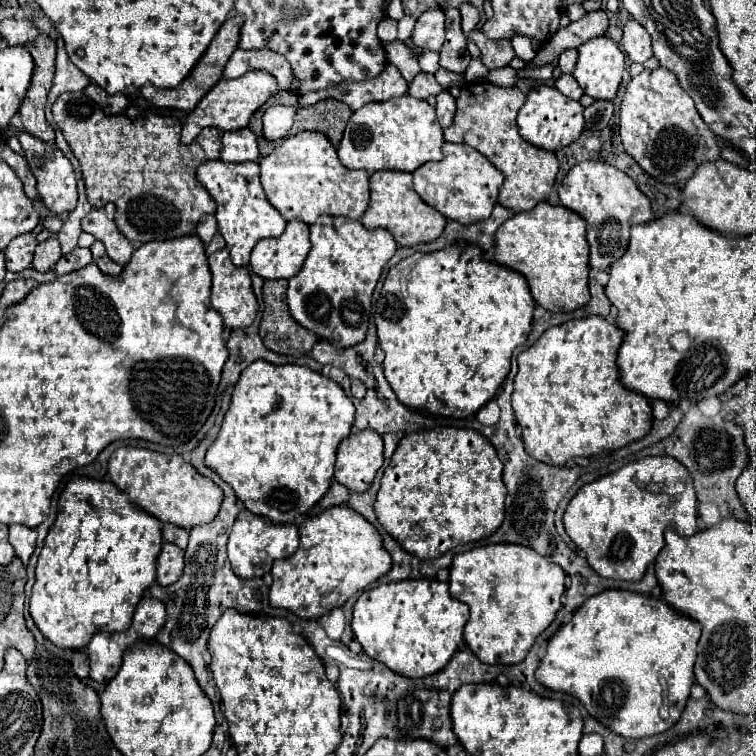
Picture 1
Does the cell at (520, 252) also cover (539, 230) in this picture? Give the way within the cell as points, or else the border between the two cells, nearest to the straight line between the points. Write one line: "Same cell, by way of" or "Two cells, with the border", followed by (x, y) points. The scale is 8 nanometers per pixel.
Same cell, by way of (534, 244)

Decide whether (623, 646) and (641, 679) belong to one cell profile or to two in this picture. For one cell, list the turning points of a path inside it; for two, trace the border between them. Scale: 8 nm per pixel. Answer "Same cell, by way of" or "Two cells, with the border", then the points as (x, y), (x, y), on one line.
Same cell, by way of (625, 664)

